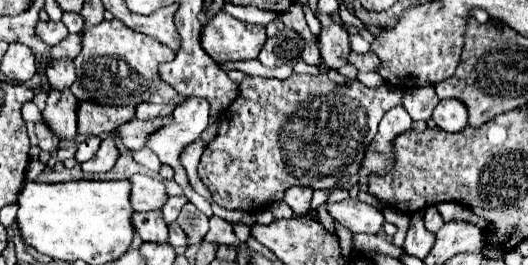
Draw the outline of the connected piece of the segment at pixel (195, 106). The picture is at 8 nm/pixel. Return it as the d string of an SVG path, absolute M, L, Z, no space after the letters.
M186 98L182 104L178 104L178 106L174 108L174 120L172 120L170 124L166 124L162 130L158 130L158 132L154 132L154 134L150 136L148 148L154 150L156 156L158 156L164 164L170 164L170 166L174 168L174 172L176 172L176 174L174 174L174 180L182 186L183 193L188 198L188 201L192 202L196 208L200 208L206 216L212 216L210 204L188 184L186 170L182 168L182 164L180 164L180 160L178 160L180 154L182 154L182 150L184 150L190 142L194 142L194 140L202 134L202 130L208 126L208 118L210 118L210 102L208 102L206 98Z

